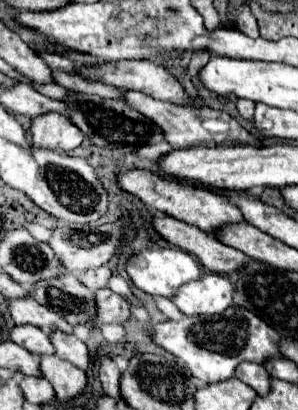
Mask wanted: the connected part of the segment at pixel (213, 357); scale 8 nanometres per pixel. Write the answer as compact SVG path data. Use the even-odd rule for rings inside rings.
M230 306L228 310L224 310L224 314L214 314L214 316L182 316L180 320L166 320L166 322L158 322L152 326L152 334L150 334L152 342L156 342L158 346L162 346L166 352L170 352L174 358L182 360L188 368L188 372L204 382L222 382L234 376L234 368L242 362L242 360L250 360L256 364L262 364L268 356L280 354L278 346L280 346L280 336L276 330L272 330L262 318L258 318L256 314L252 314L250 310L242 308L242 306Z

